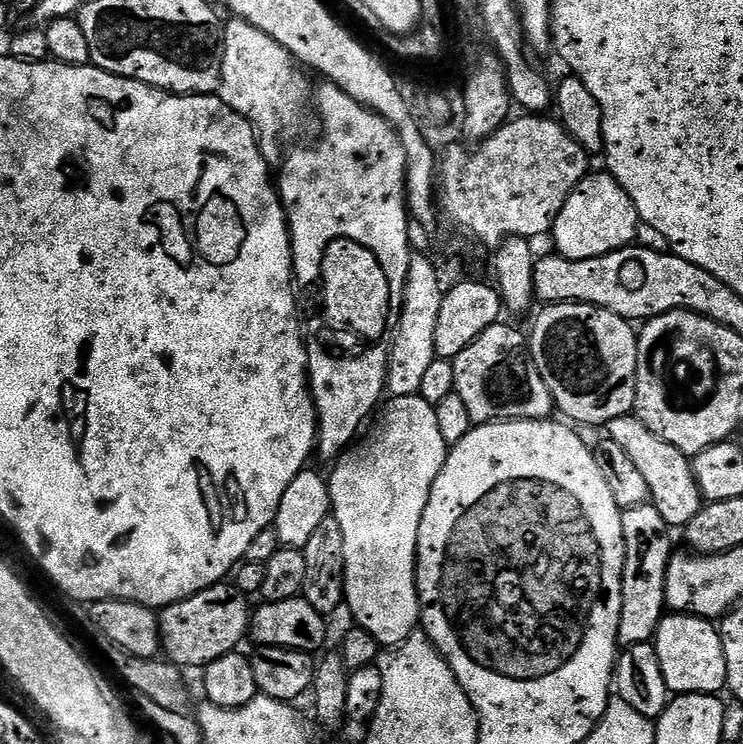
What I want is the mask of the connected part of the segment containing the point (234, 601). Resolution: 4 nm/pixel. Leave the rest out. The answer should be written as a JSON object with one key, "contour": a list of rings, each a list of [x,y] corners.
{"contour":[[[221,582],[176,604],[169,604],[159,613],[163,655],[181,669],[200,670],[228,652],[237,651],[250,632],[248,599],[231,583]]]}

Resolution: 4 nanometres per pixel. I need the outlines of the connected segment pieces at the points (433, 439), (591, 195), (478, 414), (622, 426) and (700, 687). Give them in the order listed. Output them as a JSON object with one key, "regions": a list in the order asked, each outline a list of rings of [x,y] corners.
{"regions":[[[[419,394],[389,399],[379,416],[381,424],[377,426],[376,432],[370,433],[368,437],[365,435],[339,457],[335,465],[337,468],[333,470],[332,476],[327,477],[327,482],[332,499],[331,515],[342,526],[346,542],[344,599],[347,611],[352,611],[356,619],[353,621],[359,627],[366,629],[385,649],[391,650],[406,642],[406,638],[417,631],[420,623],[420,595],[416,593],[418,526],[450,446],[442,438],[442,430],[438,430],[438,414],[434,405],[423,400]]],[[[590,172],[575,187],[566,205],[556,215],[550,240],[556,243],[555,251],[565,260],[585,260],[610,254],[633,245],[640,228],[640,215],[625,188],[611,173]]],[[[505,322],[490,326],[452,361],[455,392],[466,402],[473,425],[502,420],[547,420],[553,415],[552,395],[532,361],[529,341]]],[[[635,414],[614,418],[606,425],[606,436],[607,439],[618,442],[618,446],[622,446],[622,450],[626,450],[626,455],[634,461],[634,467],[646,481],[651,504],[658,510],[658,514],[662,514],[669,529],[683,529],[702,507],[700,487],[692,473],[689,457],[670,446],[670,442],[658,438],[658,434],[650,431]]],[[[668,614],[660,621],[654,637],[662,678],[666,678],[669,693],[706,692],[720,694],[725,691],[726,654],[722,646],[720,629],[713,621],[702,616]]]]}

